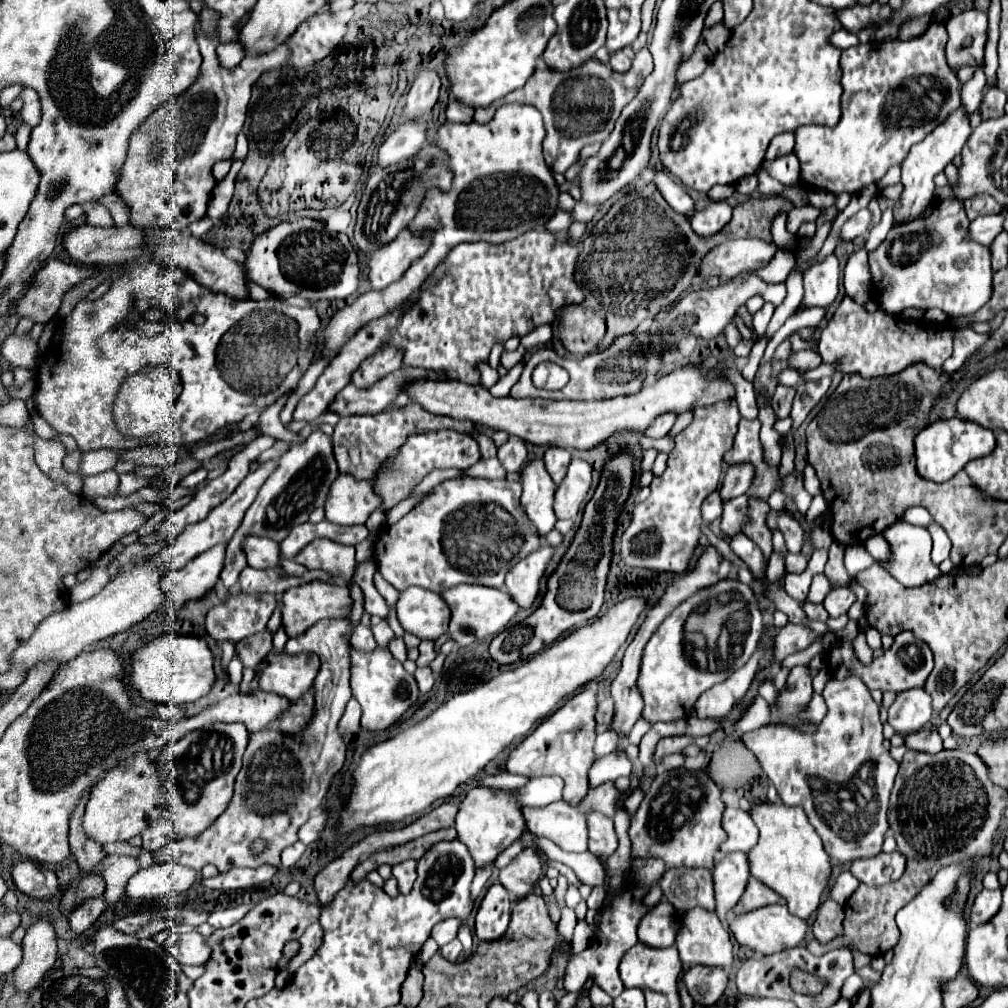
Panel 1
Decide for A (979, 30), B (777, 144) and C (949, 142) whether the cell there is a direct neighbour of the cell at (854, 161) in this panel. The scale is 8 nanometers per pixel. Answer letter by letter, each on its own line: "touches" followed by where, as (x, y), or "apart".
A: touches (944, 48)
B: touches (794, 141)
C: touches (929, 133)

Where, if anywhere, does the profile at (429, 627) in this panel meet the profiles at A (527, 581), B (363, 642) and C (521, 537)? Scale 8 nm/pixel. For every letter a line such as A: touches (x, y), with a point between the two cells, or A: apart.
A: apart
B: apart
C: touches (421, 588)

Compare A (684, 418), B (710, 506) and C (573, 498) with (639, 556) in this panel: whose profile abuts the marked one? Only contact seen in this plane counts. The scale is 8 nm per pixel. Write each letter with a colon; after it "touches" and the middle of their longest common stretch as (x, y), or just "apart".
A: touches (687, 425)
B: touches (701, 505)
C: apart

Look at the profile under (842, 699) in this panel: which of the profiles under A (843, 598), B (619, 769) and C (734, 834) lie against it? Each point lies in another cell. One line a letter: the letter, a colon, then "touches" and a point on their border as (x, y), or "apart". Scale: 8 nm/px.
A: apart
B: apart
C: apart

